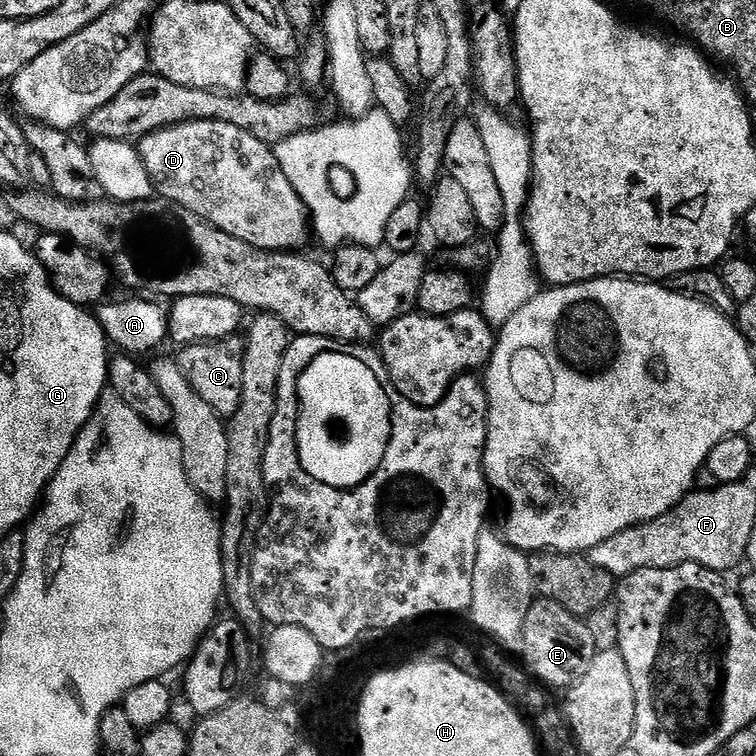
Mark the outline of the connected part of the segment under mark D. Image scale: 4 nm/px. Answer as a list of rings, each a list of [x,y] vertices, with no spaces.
[[[191,120],[146,134],[138,142],[138,151],[152,179],[153,189],[163,199],[190,210],[210,226],[267,252],[299,253],[307,246],[308,236],[310,240],[308,208],[302,198],[298,198],[294,186],[290,186],[290,178],[282,174],[275,151],[258,142],[254,134],[246,134],[246,130],[230,126],[230,122]]]

